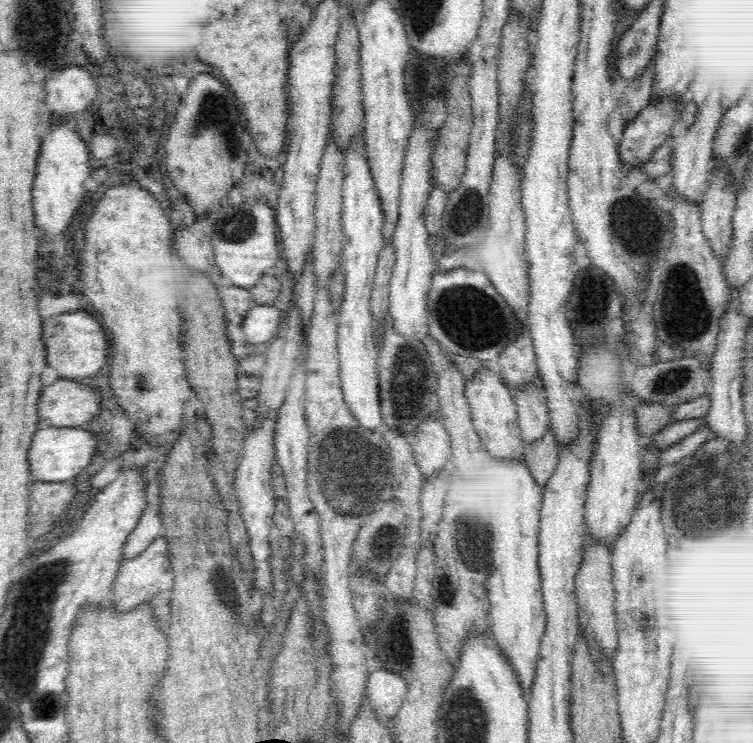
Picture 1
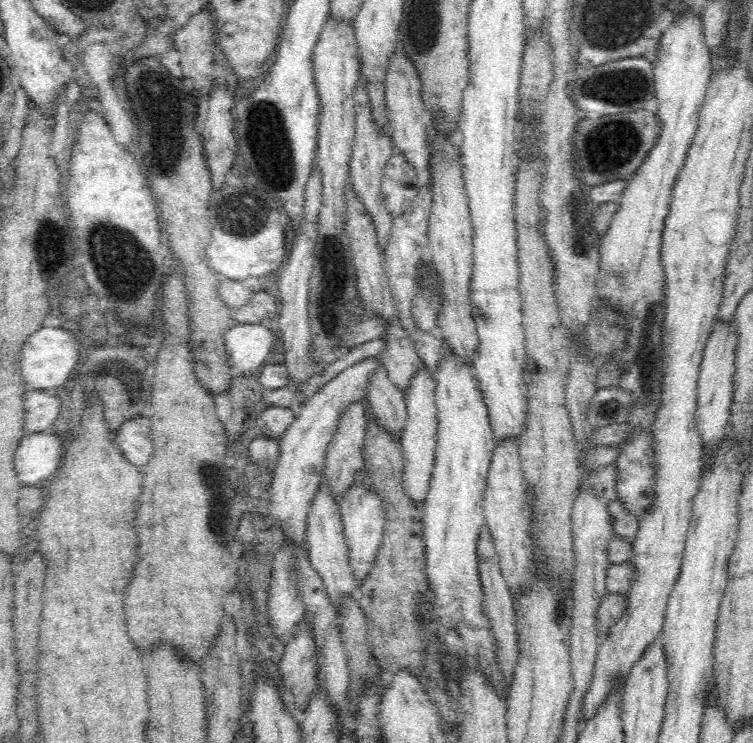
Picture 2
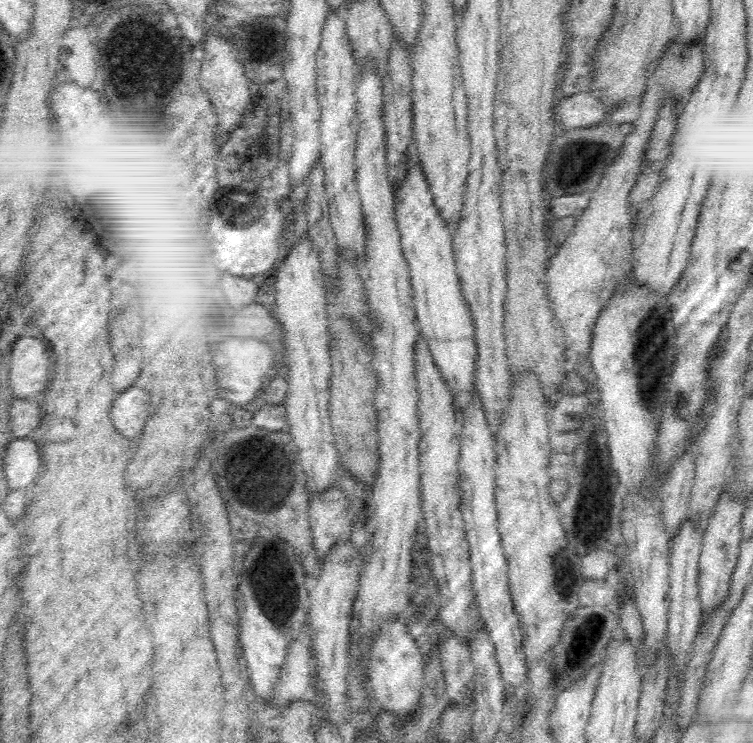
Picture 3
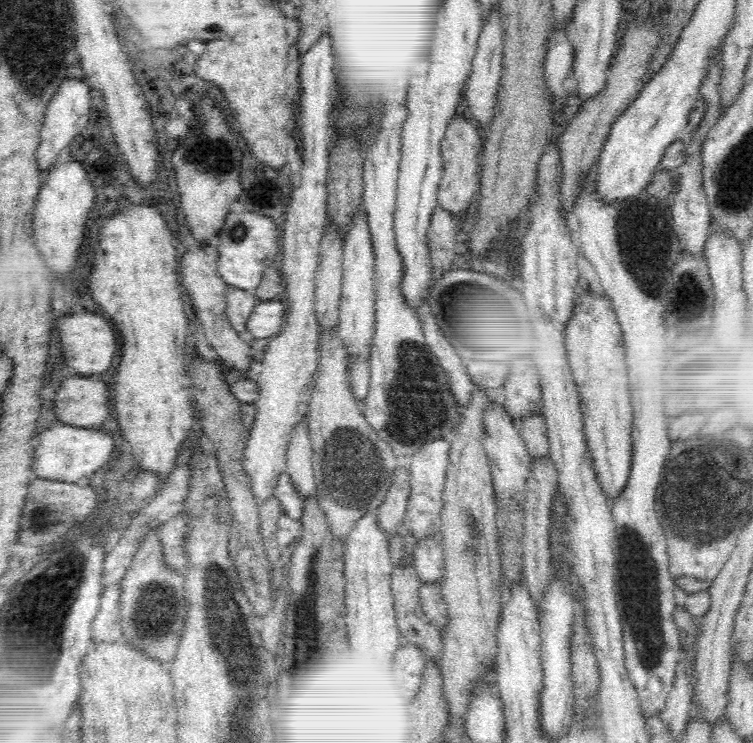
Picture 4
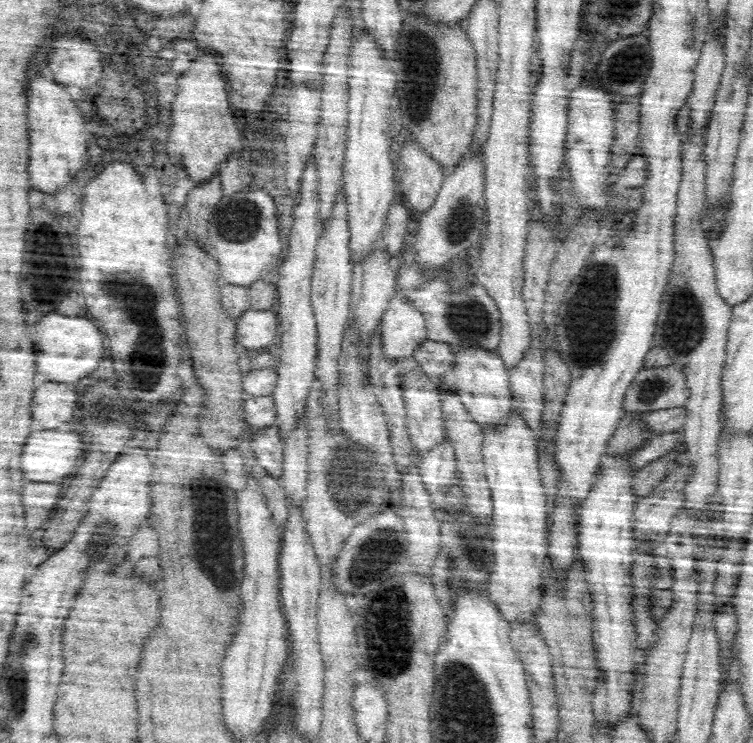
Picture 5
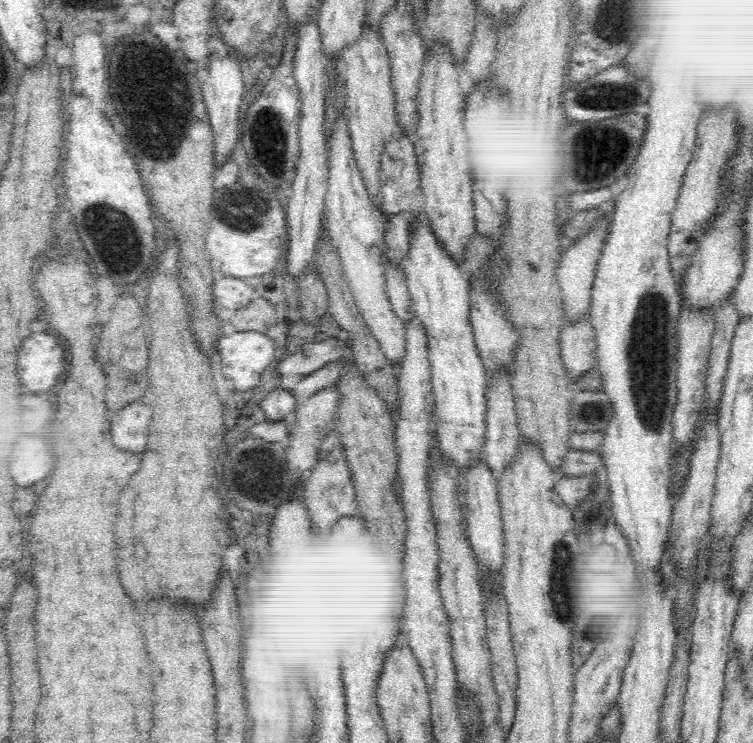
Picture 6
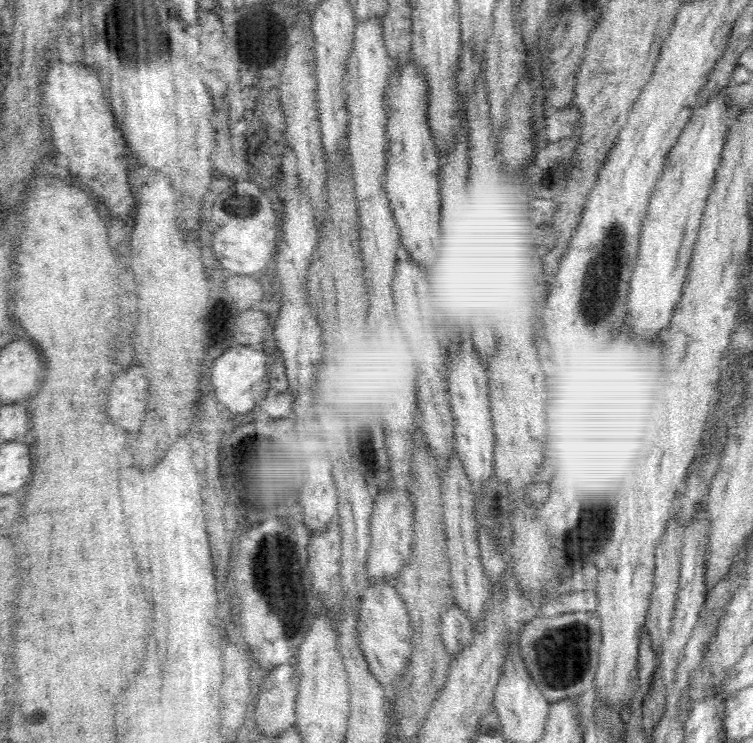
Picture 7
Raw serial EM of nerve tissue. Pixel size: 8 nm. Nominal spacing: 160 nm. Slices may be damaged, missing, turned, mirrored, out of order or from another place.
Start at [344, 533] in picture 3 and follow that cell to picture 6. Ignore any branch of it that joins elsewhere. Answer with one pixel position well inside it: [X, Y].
[330, 497]

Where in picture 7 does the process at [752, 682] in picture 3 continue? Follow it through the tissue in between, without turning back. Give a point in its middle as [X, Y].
[743, 715]

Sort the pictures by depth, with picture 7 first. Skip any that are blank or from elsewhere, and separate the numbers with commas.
7, 3, 6, 2, 5, 1, 4

